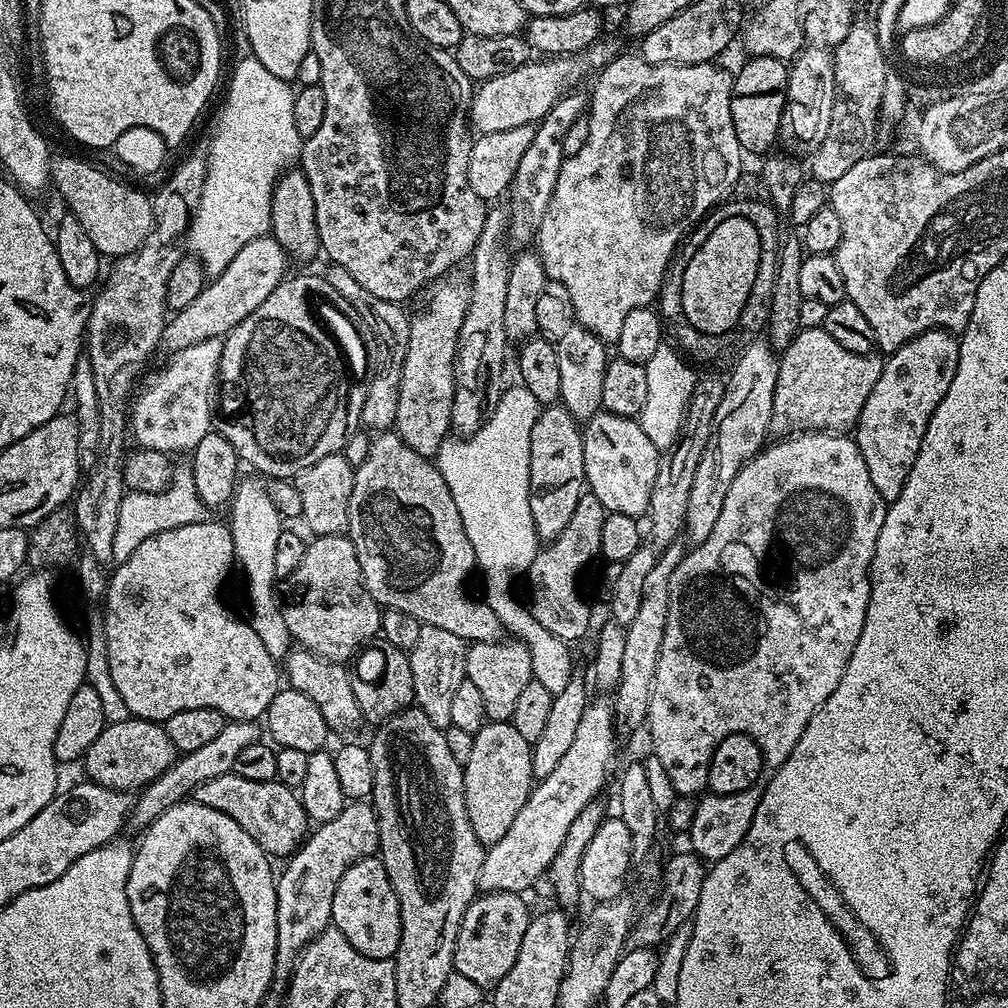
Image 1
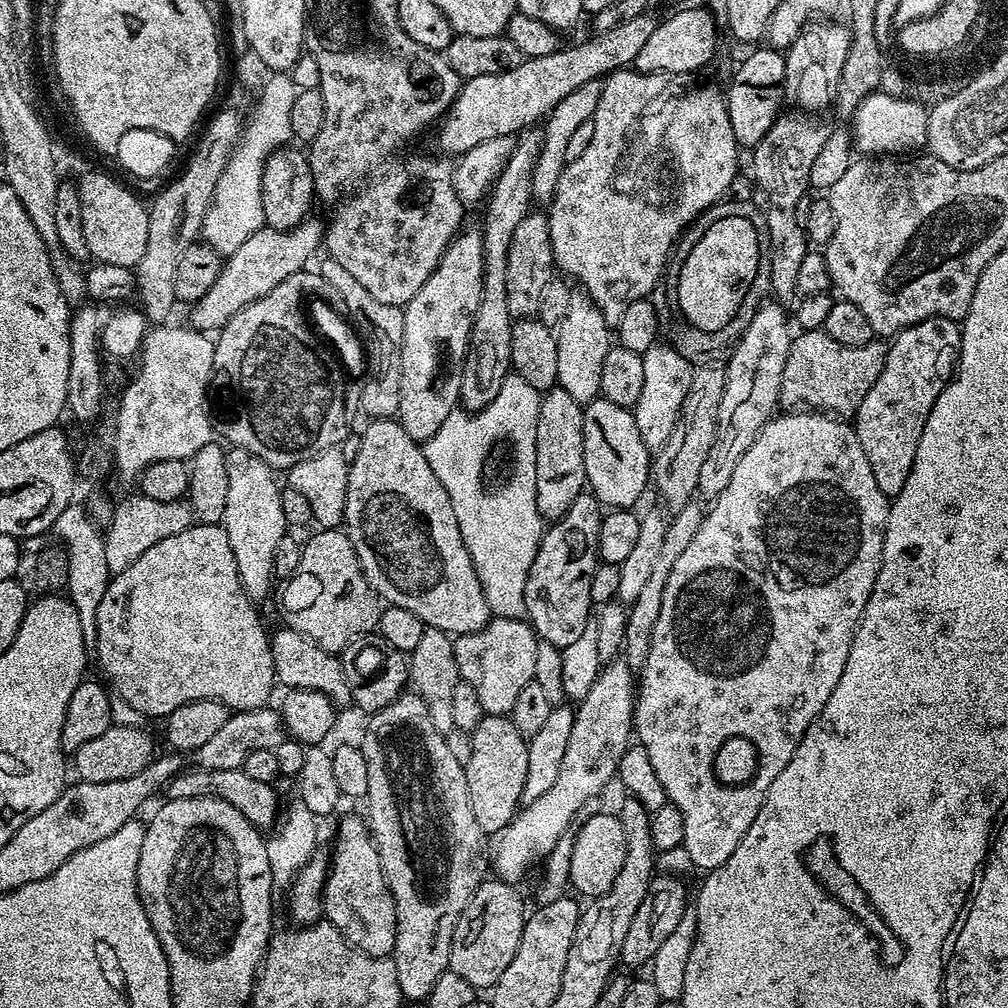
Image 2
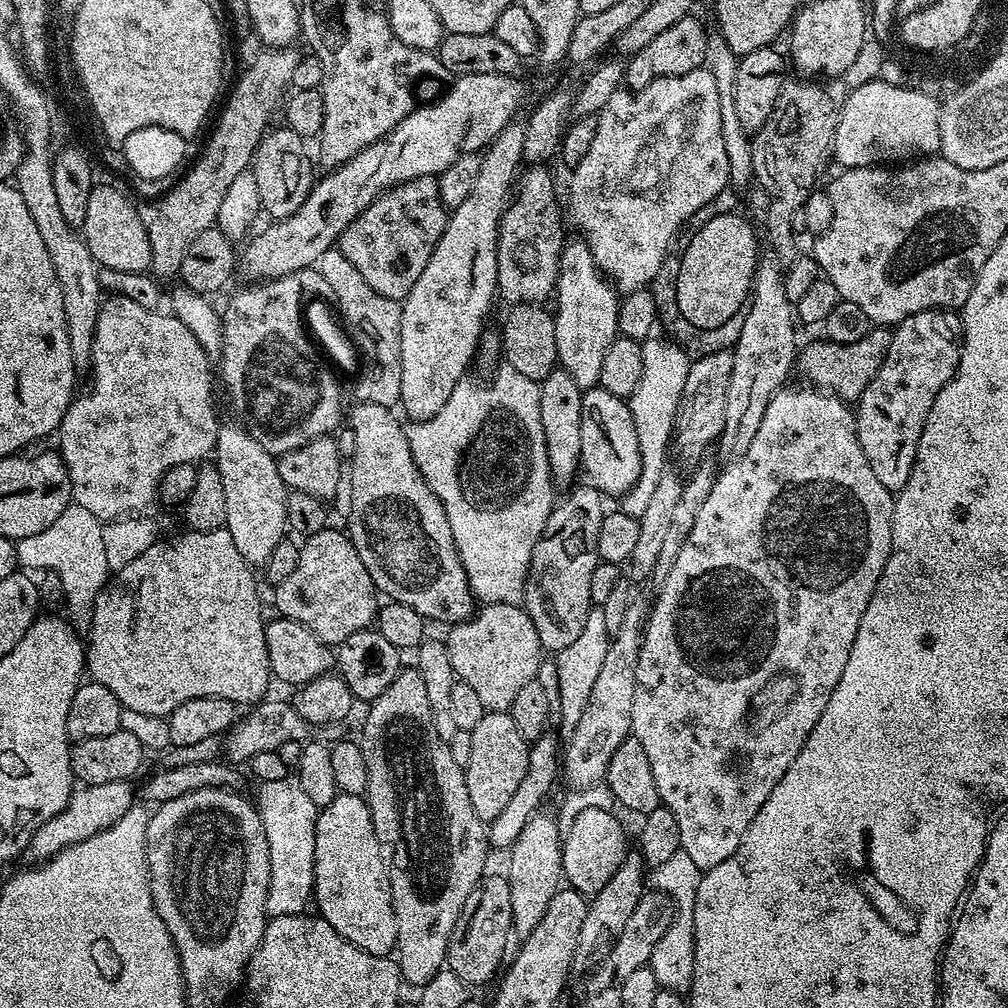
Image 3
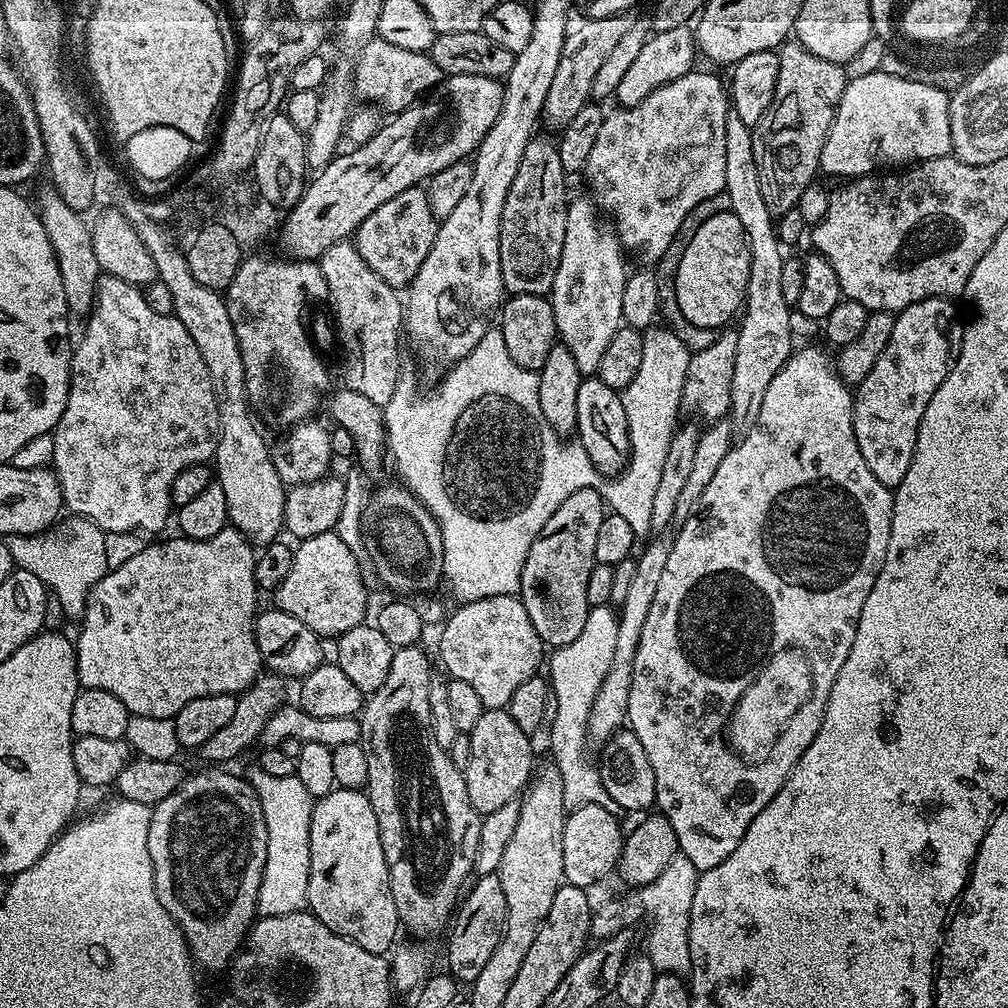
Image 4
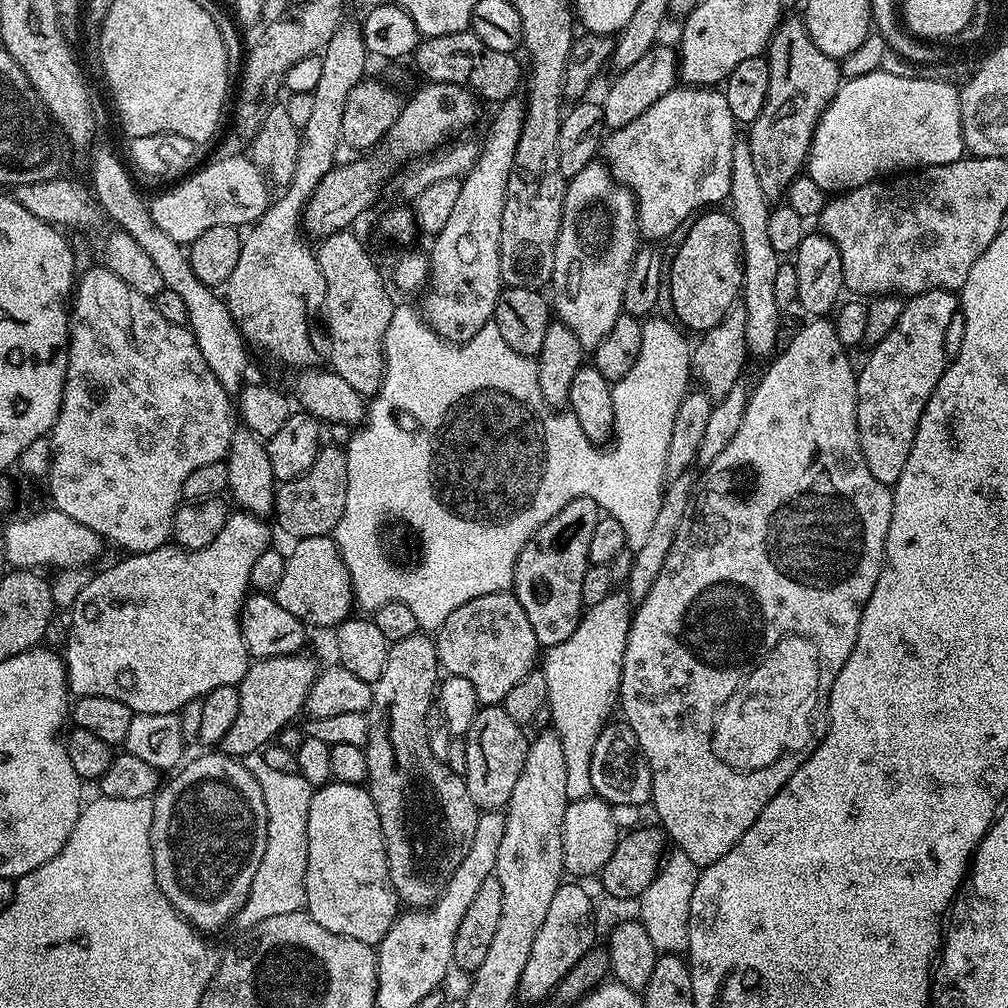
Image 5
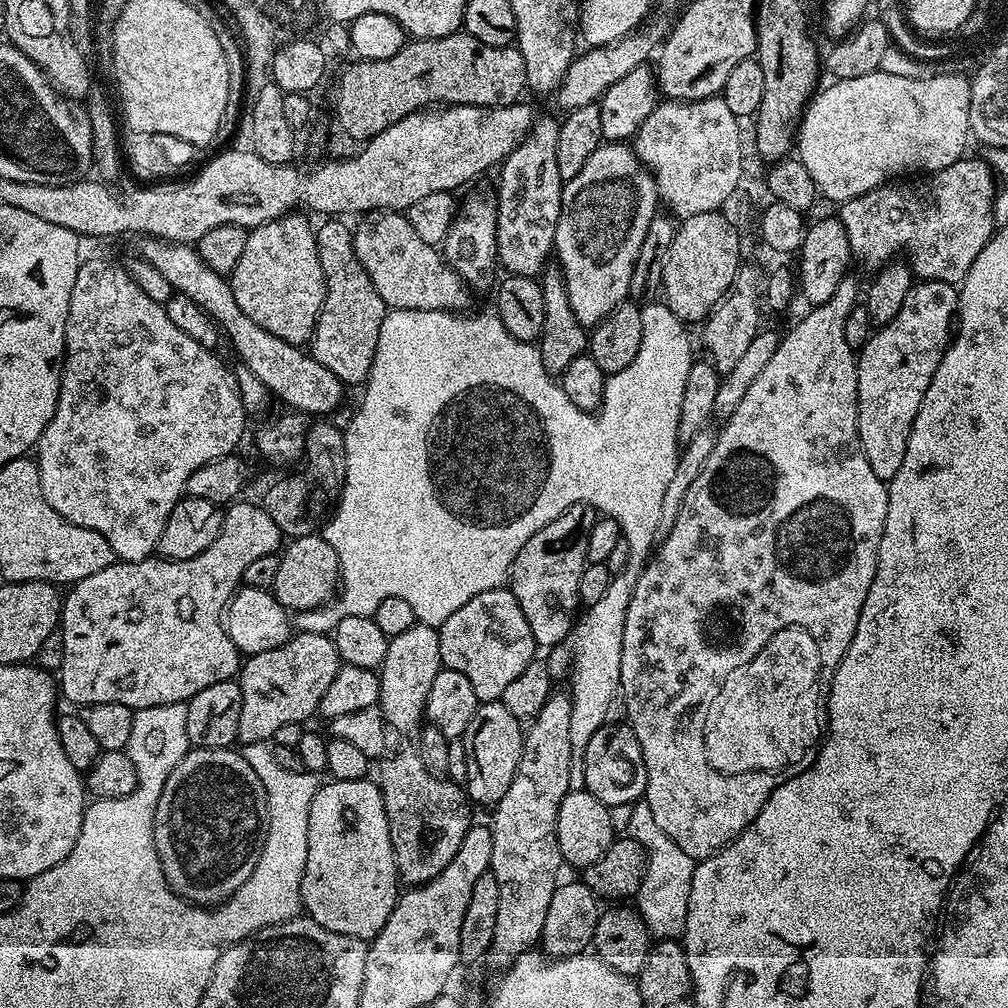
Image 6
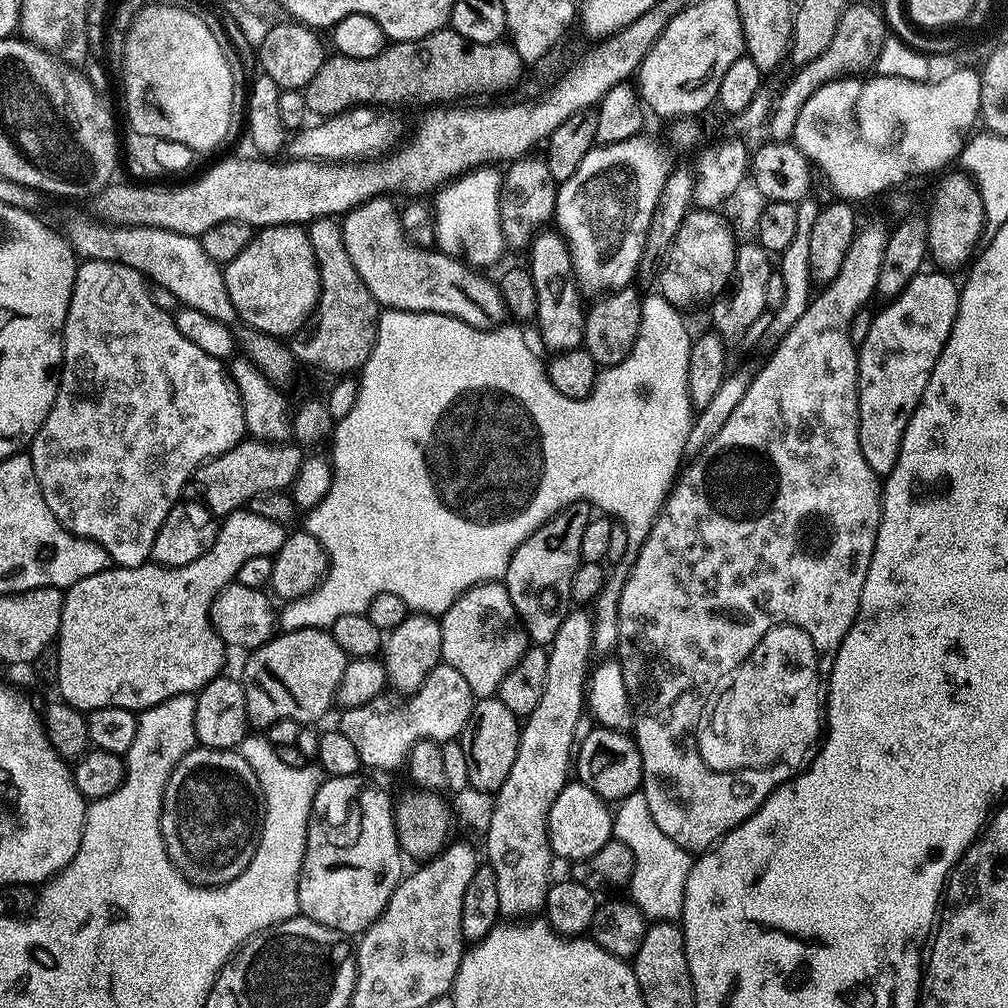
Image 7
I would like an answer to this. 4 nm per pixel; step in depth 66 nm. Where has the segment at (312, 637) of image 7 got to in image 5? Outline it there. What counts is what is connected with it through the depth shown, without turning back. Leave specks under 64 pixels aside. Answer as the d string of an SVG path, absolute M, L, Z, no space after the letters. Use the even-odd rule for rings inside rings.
M304 655L253 659L249 663L246 674L237 685L240 694L238 718L234 718L234 726L230 726L226 736L220 740L219 751L237 758L260 752L265 744L275 739L281 729L295 721L292 719L299 711L303 711L306 694L310 694L310 686L316 681L318 671L315 658Z

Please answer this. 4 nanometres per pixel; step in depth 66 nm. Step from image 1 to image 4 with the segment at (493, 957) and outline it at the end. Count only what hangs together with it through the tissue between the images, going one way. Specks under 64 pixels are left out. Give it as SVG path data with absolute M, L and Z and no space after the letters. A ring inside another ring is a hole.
M496 872L485 876L476 876L474 883L467 889L461 899L447 929L448 936L448 968L457 981L471 982L482 974L486 962L498 950L498 942L504 933L506 922L506 893L502 891L502 882Z

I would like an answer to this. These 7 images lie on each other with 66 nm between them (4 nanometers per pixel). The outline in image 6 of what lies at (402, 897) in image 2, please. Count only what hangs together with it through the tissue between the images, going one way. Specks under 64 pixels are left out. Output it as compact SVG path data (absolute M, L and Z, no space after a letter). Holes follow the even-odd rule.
M417 622L403 634L391 637L388 641L386 658L378 669L380 677L380 699L378 707L385 725L396 732L415 733L421 727L428 707L430 686L434 686L434 678L439 674L440 634L429 624ZM419 751L396 752L390 756L379 761L378 783L386 806L396 871L403 883L405 880L405 885L425 884L446 870L446 866L450 866L450 858L458 854L462 838L466 838L474 823L473 809L461 785L430 774L430 770L422 766Z

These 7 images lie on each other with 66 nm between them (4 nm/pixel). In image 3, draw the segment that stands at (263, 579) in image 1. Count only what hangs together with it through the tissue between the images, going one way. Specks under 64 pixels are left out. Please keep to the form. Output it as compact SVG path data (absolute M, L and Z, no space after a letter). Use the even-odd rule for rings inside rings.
M239 423L219 425L214 449L214 463L218 474L222 474L222 486L226 493L226 522L238 554L250 566L267 565L274 546L285 539L289 531L286 518L286 502L290 489L278 474L277 457L271 456Z

